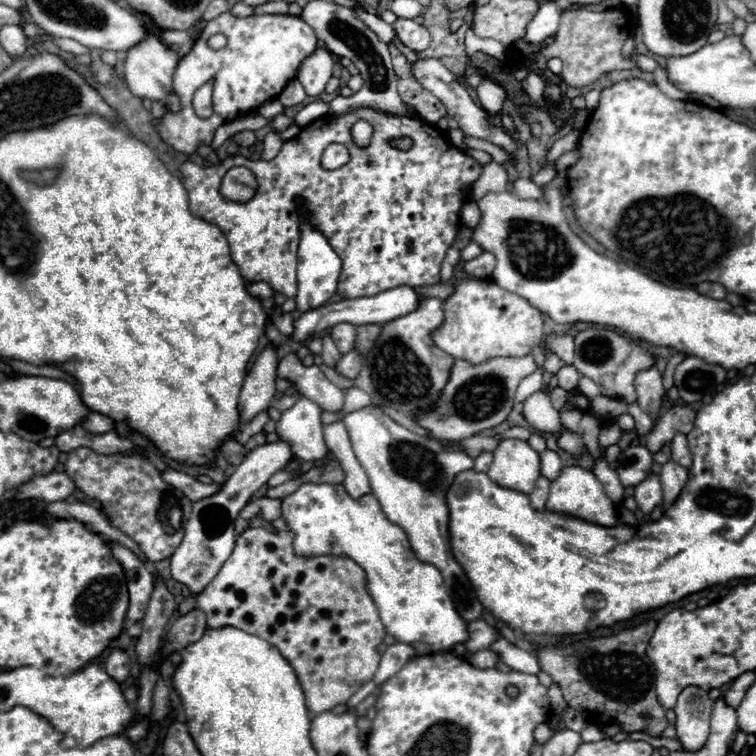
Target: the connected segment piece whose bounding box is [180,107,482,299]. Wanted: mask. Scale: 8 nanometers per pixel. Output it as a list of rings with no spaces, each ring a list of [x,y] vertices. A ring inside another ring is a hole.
[[[360,107],[350,111],[348,115],[326,115],[306,125],[298,137],[284,141],[280,153],[272,161],[250,161],[240,155],[228,157],[220,165],[206,167],[198,167],[196,163],[186,161],[180,167],[180,173],[182,183],[190,195],[190,211],[196,217],[222,229],[230,243],[232,259],[246,281],[266,281],[274,291],[286,297],[296,297],[296,253],[302,223],[300,211],[304,209],[308,221],[320,233],[326,235],[330,247],[342,259],[338,295],[344,299],[354,299],[376,295],[399,285],[420,287],[436,285],[440,281],[440,265],[446,257],[446,251],[456,241],[456,235],[462,225],[460,209],[468,199],[468,189],[482,175],[482,165],[458,147],[454,147],[446,131],[442,131],[436,125],[424,123],[424,119],[420,119],[416,113],[390,115],[372,107]],[[358,119],[364,119],[374,127],[372,141],[368,147],[358,147],[352,141],[350,127]],[[400,137],[410,137],[414,141],[408,151],[394,147],[392,141]],[[330,143],[342,143],[350,151],[350,161],[336,171],[326,171],[320,165],[320,157]],[[236,165],[246,165],[258,181],[256,195],[246,203],[228,201],[220,195],[222,177],[228,169]]]

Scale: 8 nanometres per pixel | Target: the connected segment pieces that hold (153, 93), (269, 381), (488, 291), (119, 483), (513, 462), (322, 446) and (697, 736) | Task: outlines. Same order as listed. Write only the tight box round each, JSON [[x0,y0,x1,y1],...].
[[124,33,180,111],[240,343,278,423],[434,279,542,363],[64,447,190,561],[488,439,540,493],[276,397,330,465],[676,687,712,751]]

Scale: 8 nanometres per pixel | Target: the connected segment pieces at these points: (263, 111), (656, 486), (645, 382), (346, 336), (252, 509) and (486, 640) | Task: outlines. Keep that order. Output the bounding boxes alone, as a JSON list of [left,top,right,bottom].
[[256,99,284,121],[634,473,662,513],[636,367,664,419],[330,323,356,355],[240,495,282,521],[464,619,498,653]]

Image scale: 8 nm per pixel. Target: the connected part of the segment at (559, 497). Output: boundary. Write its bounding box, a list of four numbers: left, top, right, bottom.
[546,465,618,527]

